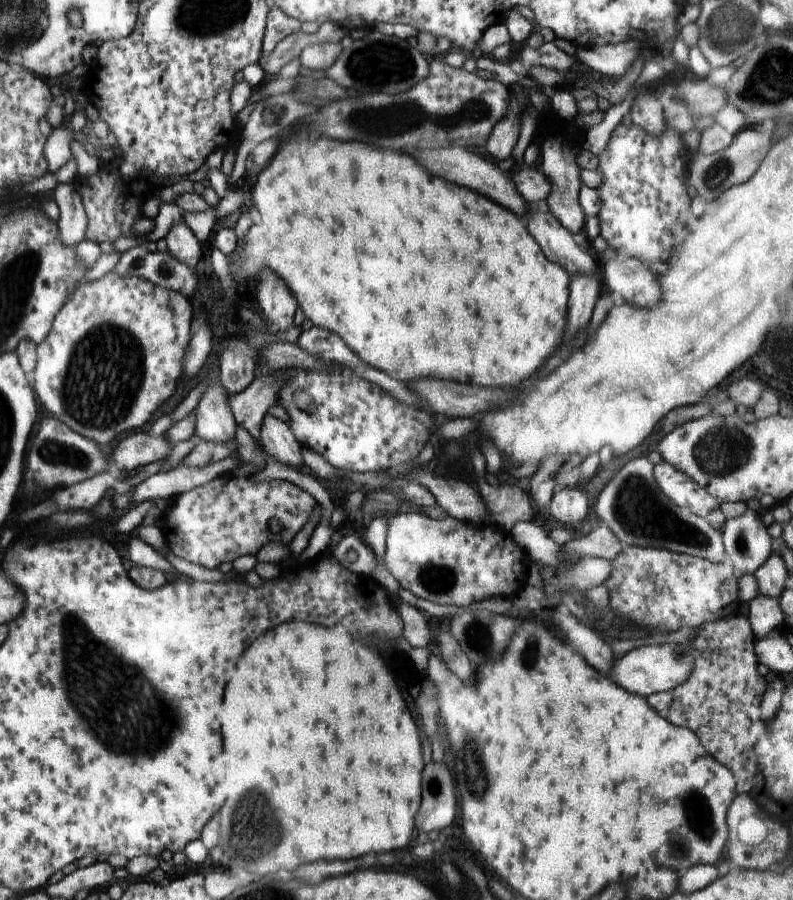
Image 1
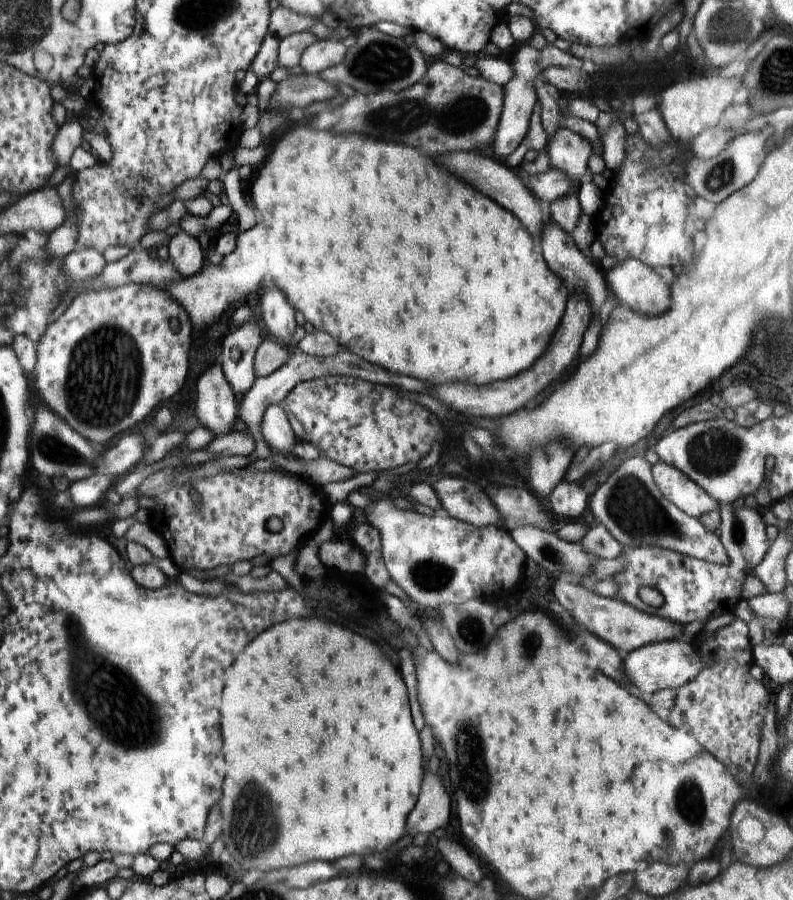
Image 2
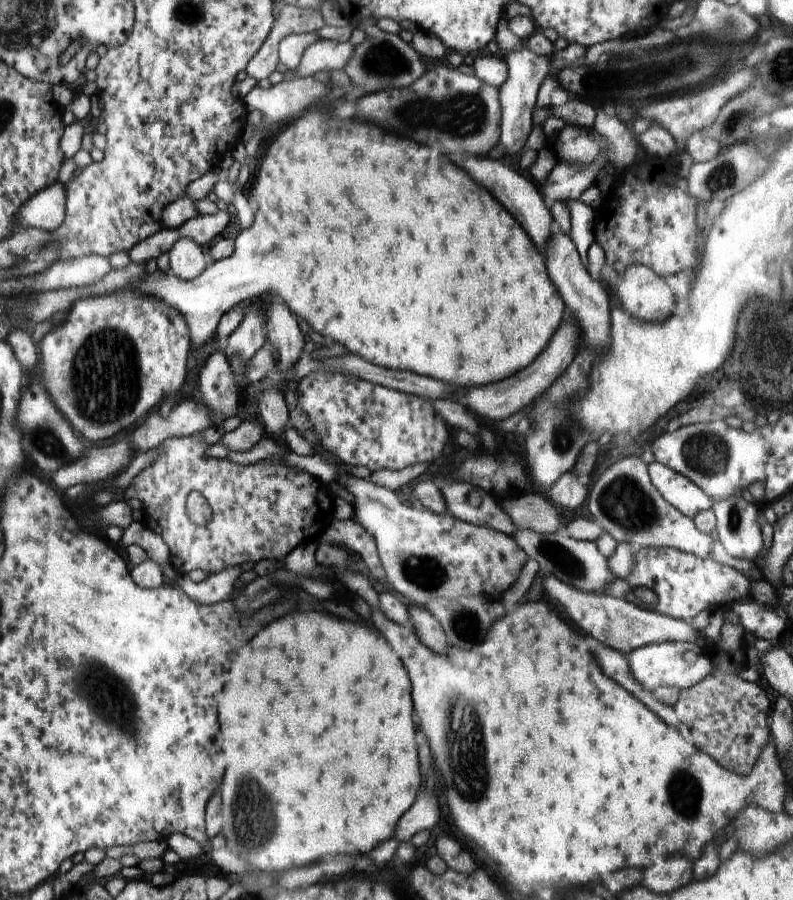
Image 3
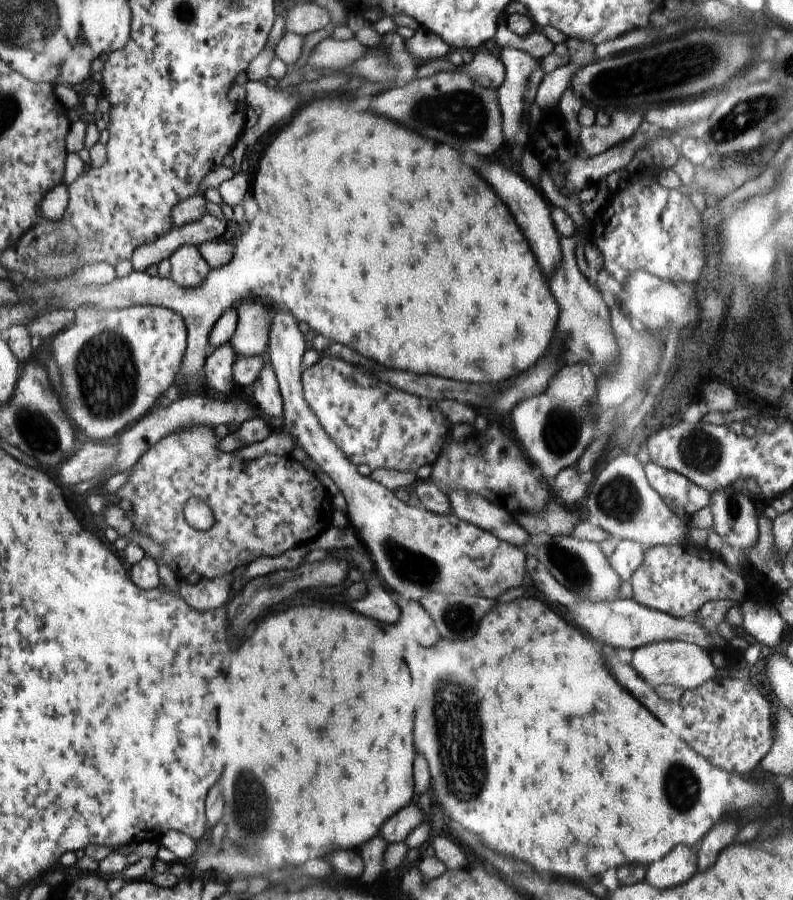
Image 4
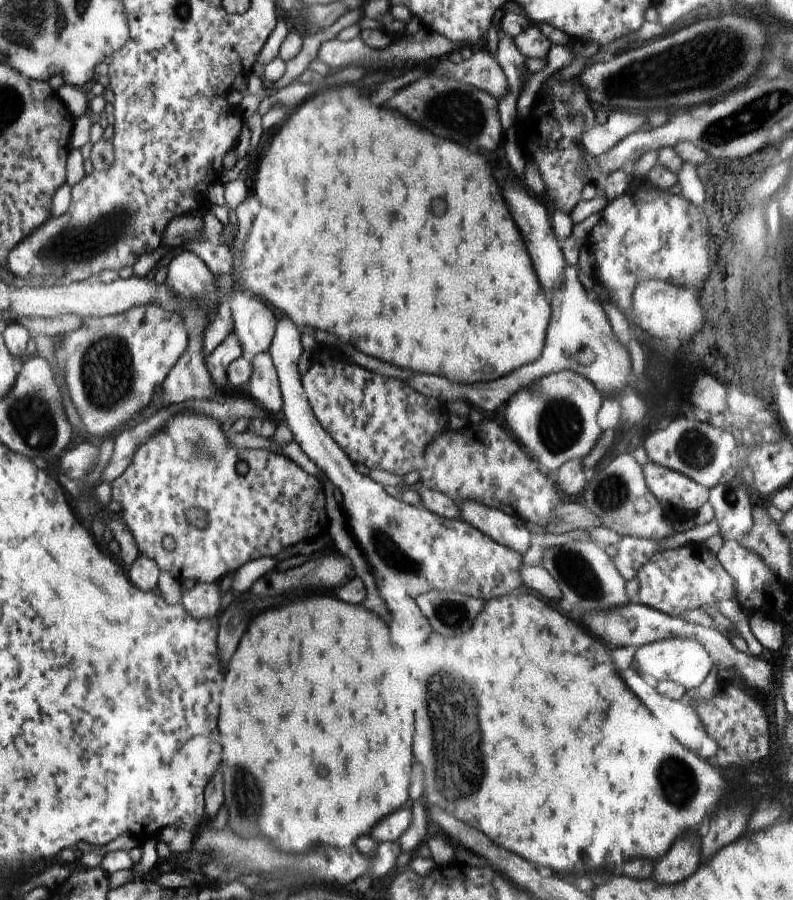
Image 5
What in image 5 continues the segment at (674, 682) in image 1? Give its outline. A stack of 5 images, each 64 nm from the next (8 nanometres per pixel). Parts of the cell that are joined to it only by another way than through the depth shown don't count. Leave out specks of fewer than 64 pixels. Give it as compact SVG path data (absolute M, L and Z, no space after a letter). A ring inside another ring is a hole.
M668 636L661 641L644 644L638 647L633 658L643 674L650 674L656 681L674 680L687 691L698 688L710 674L713 665L706 648L690 636Z

